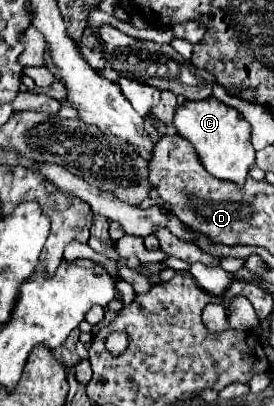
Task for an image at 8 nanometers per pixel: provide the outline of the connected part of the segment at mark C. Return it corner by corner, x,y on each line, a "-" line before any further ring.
210,96
206,100
196,100
196,102
188,102
186,106
178,106
176,114
174,114
174,126
176,126
178,134
194,146
194,152
200,158
202,166
214,178
228,180
238,186
242,186
246,182
246,178
250,176
250,168
256,164
256,150
252,148
252,142
250,142
250,124
242,118
242,114
238,110
234,110
234,108
226,106
224,102
216,100
214,96

